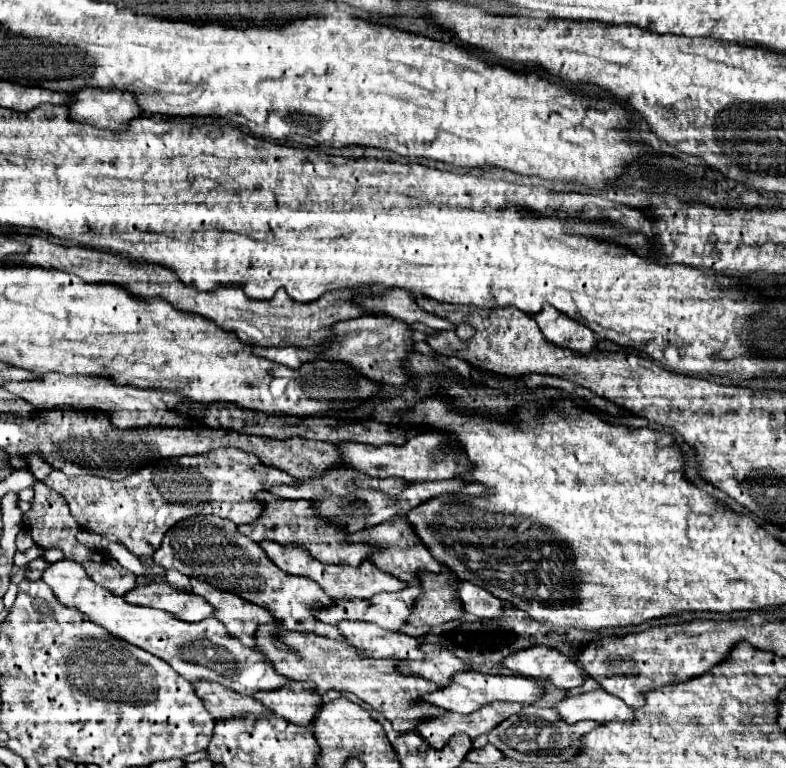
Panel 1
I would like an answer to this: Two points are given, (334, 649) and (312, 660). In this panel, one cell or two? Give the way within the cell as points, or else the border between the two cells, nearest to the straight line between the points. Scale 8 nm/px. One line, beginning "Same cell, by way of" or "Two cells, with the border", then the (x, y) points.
Same cell, by way of (324, 654)

